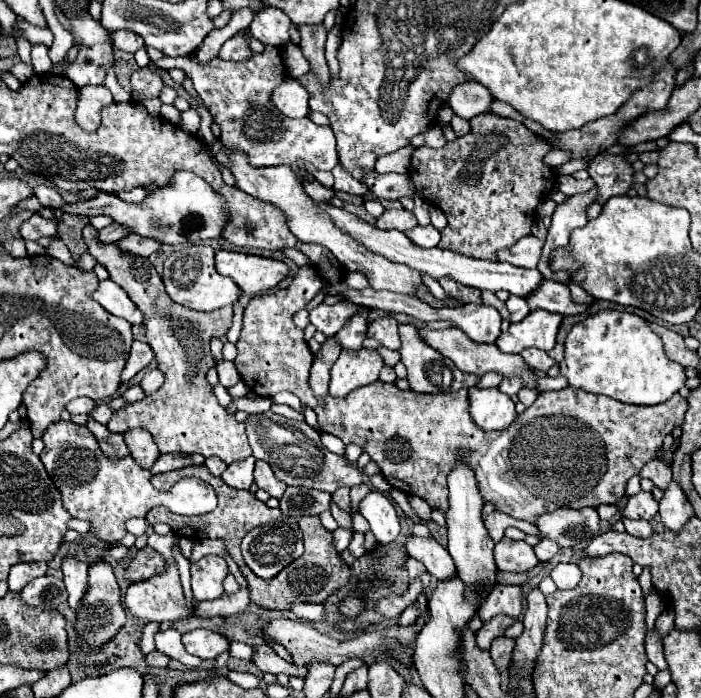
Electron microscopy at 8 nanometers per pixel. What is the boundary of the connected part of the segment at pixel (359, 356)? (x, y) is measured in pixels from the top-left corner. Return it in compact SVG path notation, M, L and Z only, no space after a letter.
M370 348L342 350L330 372L332 374L330 394L342 398L354 388L376 382L382 366L384 360L378 354L378 350L370 350Z

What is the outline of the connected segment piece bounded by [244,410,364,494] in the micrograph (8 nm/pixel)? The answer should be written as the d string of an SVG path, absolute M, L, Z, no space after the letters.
M269 410L265 414L250 414L244 424L252 454L266 460L272 466L276 478L288 486L316 488L334 494L340 486L356 486L364 482L362 472L354 468L346 458L324 448L320 434L307 423L287 419Z

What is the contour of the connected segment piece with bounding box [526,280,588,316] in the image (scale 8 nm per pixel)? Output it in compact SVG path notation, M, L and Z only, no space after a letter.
M544 280L536 292L532 292L528 298L528 306L534 308L544 308L548 312L558 312L564 316L574 316L574 314L584 314L588 310L586 304L576 304L572 300L568 284L554 282L554 280Z

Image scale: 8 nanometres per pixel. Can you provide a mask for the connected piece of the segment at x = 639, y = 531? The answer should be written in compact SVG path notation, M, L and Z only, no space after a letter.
M622 520L626 526L626 532L632 536L640 536L646 538L652 534L652 526L646 520Z

